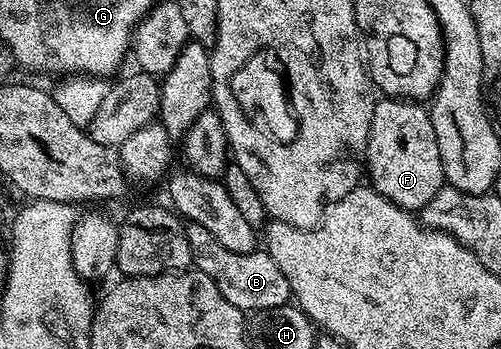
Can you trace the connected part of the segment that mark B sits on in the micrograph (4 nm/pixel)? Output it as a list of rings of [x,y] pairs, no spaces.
[[[188,223],[185,226],[185,235],[189,239],[195,270],[213,279],[226,297],[226,301],[230,301],[230,305],[234,305],[239,311],[245,313],[269,311],[275,307],[285,306],[292,299],[292,290],[286,281],[286,276],[282,273],[282,269],[278,269],[274,257],[270,257],[267,250],[233,253],[197,223]]]

